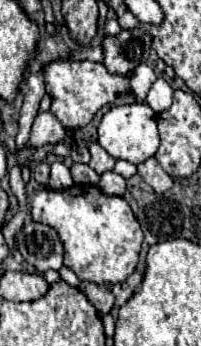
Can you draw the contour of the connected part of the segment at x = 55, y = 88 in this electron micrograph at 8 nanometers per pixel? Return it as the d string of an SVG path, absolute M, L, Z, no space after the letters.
M57 59L51 61L43 67L45 71L45 85L47 93L53 97L51 111L55 117L61 121L65 129L79 129L85 127L93 121L95 113L103 107L113 103L117 97L125 93L135 93L135 99L141 103L147 97L147 91L151 83L157 79L153 69L147 67L145 63L139 65L139 77L127 77L127 75L111 75L101 63L91 63L91 61L67 61L67 59Z

